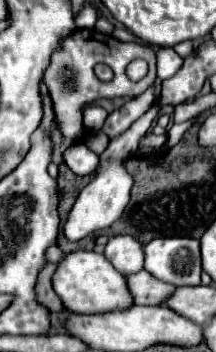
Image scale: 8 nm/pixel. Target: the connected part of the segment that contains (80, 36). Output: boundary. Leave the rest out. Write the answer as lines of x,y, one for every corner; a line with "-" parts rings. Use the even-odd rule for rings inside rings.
76,30
72,36
64,40
62,50
52,54
52,62
44,74
44,84
50,90
54,112
56,112
56,128
68,136
70,140
82,140
82,106
86,102
94,102
100,98
133,97
141,94
156,80
156,52
152,48
144,48
134,42
120,42
112,36
94,32
94,30
-
134,58
144,58
148,62
148,74
132,82
126,76
126,66
-
106,64
114,72
112,82
100,82
94,76
94,66

